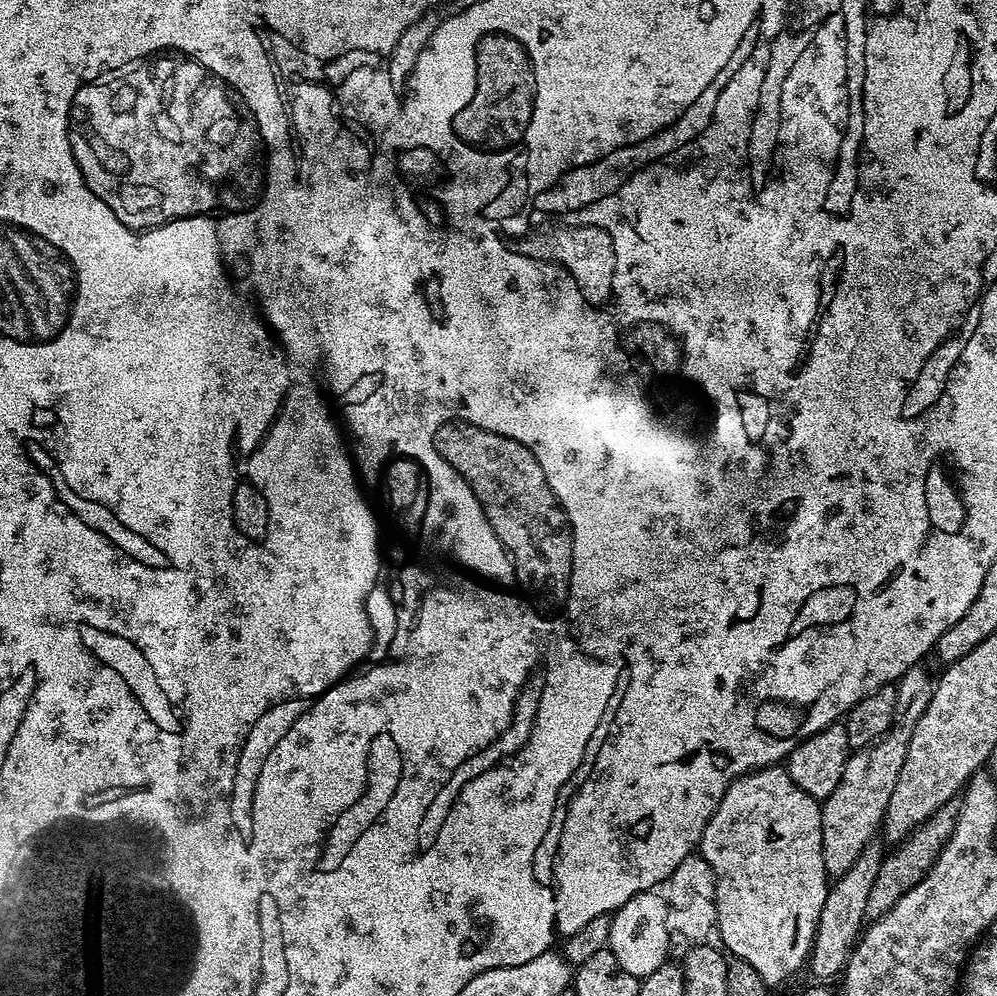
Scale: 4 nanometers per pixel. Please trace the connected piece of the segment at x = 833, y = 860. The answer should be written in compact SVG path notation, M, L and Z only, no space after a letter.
M917 666L906 670L906 674L900 677L896 684L896 721L892 729L887 732L881 740L871 744L869 748L853 751L846 762L846 770L842 770L842 782L834 788L834 794L830 794L822 802L820 813L822 814L822 862L826 866L829 877L839 878L846 874L858 862L858 856L866 846L877 839L881 831L884 815L890 802L890 794L894 794L894 786L898 783L898 774L902 774L902 762L906 762L906 750L910 746L910 738L914 734L914 726L918 718L930 706L932 701L932 689L934 687L934 676Z

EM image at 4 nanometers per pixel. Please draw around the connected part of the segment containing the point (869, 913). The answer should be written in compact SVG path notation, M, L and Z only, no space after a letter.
M955 803L942 805L928 821L915 828L905 840L901 840L888 855L885 855L878 870L878 878L874 878L874 886L870 889L870 902L866 902L866 917L885 916L898 902L898 898L902 898L902 894L910 891L930 871L940 857L944 843L956 829L957 815L958 808Z

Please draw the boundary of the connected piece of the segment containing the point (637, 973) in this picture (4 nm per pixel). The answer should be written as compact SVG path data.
M657 891L639 892L611 915L608 950L618 959L618 964L632 977L643 980L667 963L670 936L668 918L671 912Z

